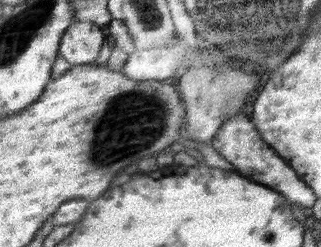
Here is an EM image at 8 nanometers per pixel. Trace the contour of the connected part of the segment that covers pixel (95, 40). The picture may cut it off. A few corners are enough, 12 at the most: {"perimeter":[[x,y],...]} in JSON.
{"perimeter":[[77,22],[63,35],[59,56],[72,65],[91,64],[103,33]]}

